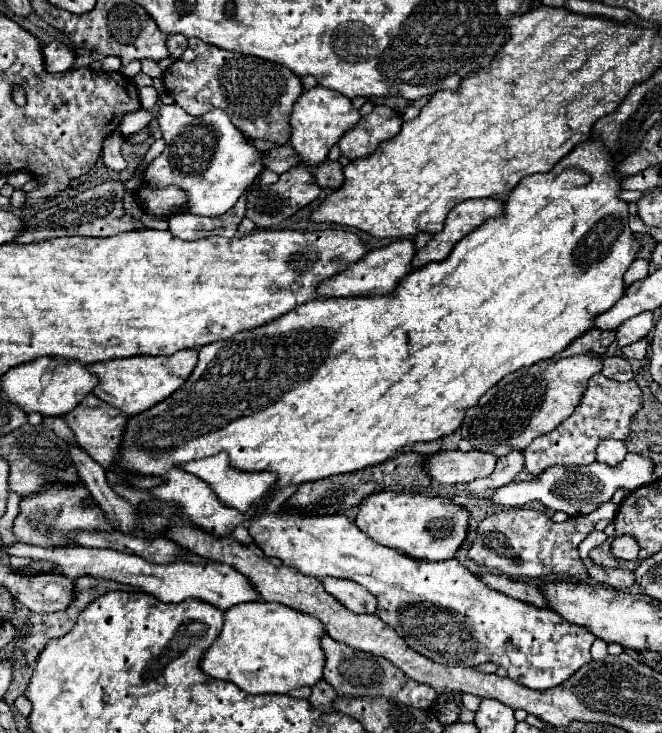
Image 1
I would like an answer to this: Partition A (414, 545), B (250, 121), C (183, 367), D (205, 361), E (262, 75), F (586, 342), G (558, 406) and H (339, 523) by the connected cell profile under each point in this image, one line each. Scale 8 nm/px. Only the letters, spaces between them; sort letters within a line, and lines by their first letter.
A
B E
C
D
F
G
H

